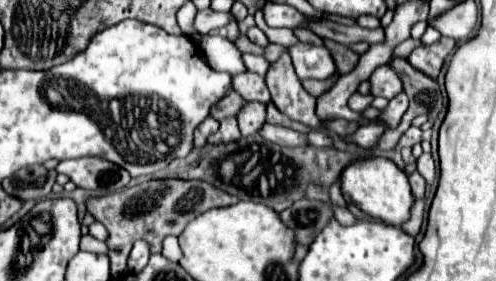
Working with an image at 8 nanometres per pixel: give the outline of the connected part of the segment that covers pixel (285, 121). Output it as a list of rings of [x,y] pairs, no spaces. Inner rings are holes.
[[[272,102],[266,106],[266,121],[271,124],[279,124],[289,127],[302,133],[308,133],[308,130],[310,130],[310,127],[292,121],[287,116],[284,116],[284,114],[282,114]]]

